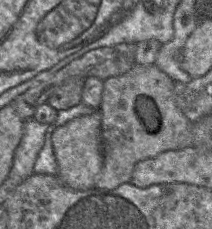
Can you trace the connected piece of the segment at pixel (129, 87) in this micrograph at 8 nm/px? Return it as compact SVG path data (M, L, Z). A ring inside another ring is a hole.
M156 64L134 66L122 76L104 80L101 115L103 167L95 188L112 190L130 183L135 165L168 150L179 150L193 145L192 122L176 104L175 81Z

